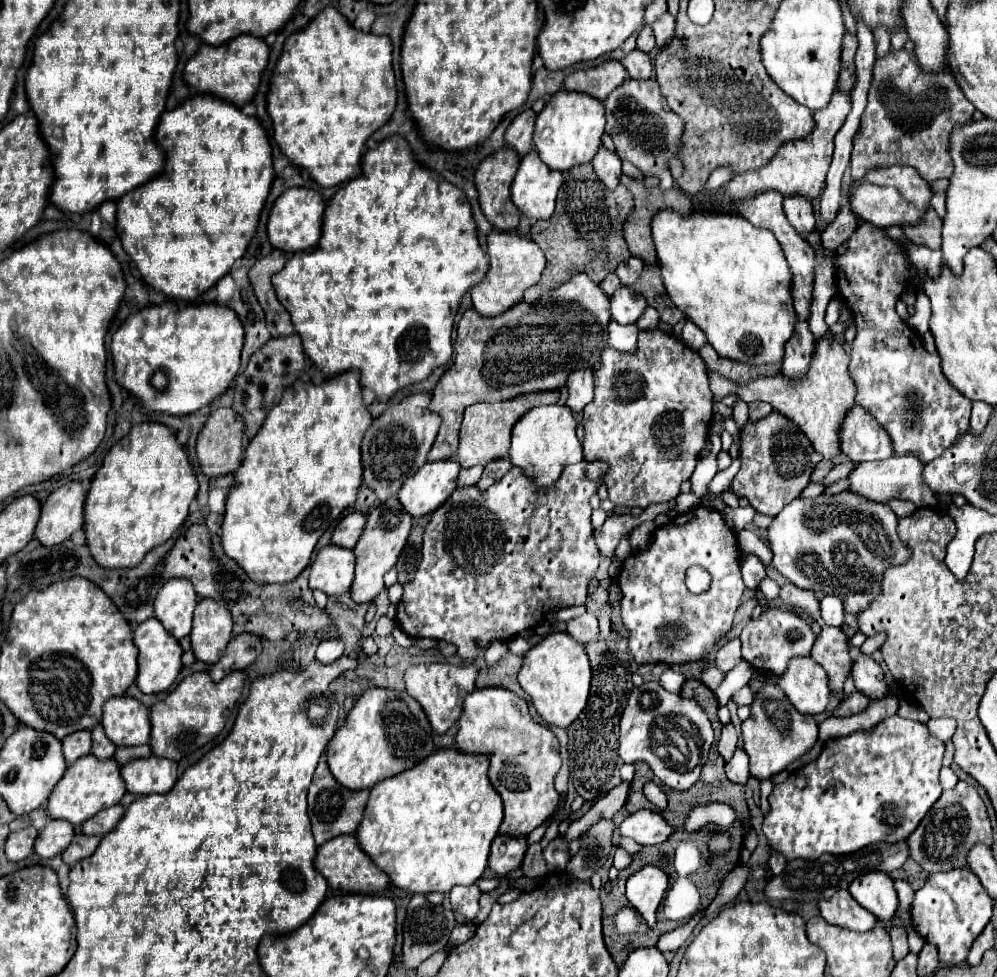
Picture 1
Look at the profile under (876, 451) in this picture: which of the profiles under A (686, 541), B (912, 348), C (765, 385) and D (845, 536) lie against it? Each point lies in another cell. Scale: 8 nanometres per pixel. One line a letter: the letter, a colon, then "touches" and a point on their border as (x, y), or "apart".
A: apart
B: touches (879, 424)
C: touches (839, 428)
D: apart

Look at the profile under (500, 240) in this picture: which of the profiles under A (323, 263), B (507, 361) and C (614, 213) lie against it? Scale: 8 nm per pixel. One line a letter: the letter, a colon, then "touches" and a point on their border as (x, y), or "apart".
A: touches (485, 274)
B: touches (494, 315)
C: touches (544, 256)

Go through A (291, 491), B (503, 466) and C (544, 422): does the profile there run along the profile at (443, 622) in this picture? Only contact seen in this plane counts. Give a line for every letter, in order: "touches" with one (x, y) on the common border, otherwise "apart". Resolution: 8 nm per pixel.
A: apart
B: touches (494, 483)
C: touches (552, 483)

